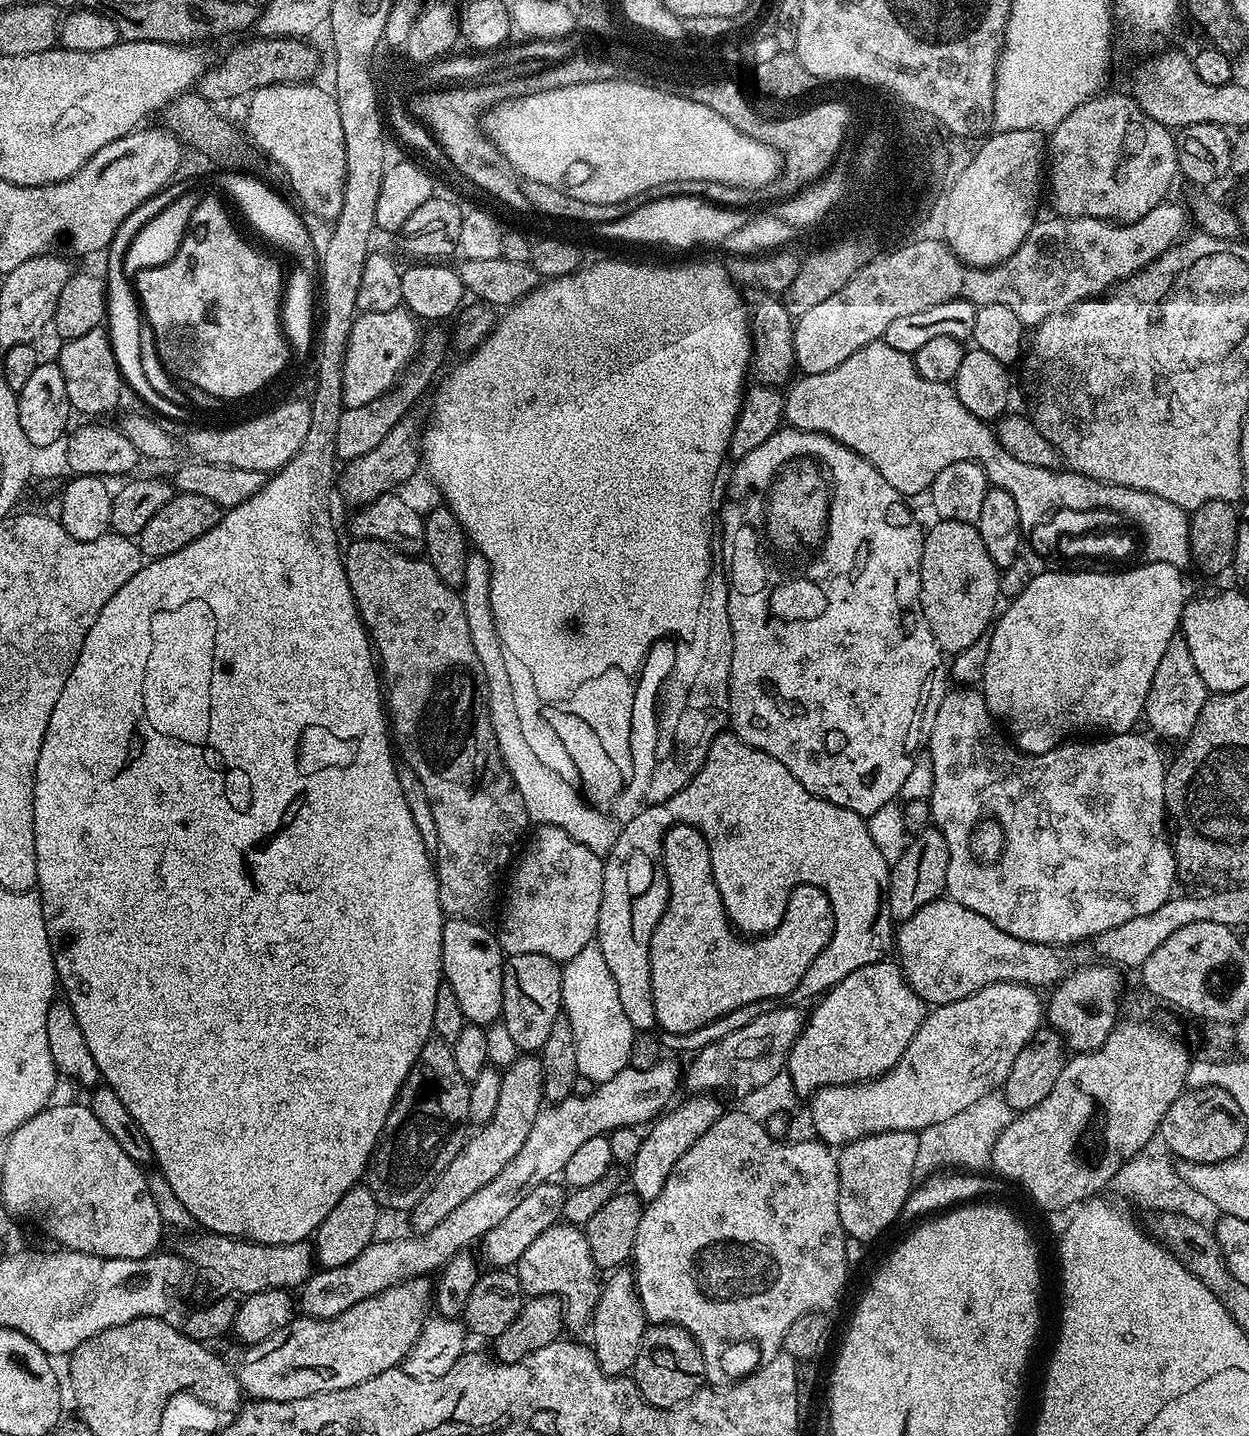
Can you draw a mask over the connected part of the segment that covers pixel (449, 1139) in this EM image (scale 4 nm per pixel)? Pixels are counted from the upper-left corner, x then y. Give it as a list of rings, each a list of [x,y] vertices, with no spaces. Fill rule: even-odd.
[[[439,1038],[429,1040],[426,1047],[420,1051],[419,1063],[424,1064],[424,1072],[421,1070],[413,1070],[406,1078],[406,1082],[400,1088],[400,1097],[394,1102],[394,1106],[390,1110],[390,1114],[384,1123],[384,1129],[380,1135],[380,1143],[376,1145],[376,1149],[372,1152],[372,1158],[368,1161],[368,1171],[366,1173],[366,1187],[372,1191],[376,1203],[380,1205],[381,1209],[388,1210],[393,1208],[394,1211],[400,1212],[403,1210],[411,1210],[416,1203],[422,1198],[422,1194],[426,1194],[426,1190],[430,1190],[430,1186],[434,1186],[434,1182],[442,1174],[442,1170],[446,1170],[446,1166],[450,1166],[450,1162],[454,1162],[454,1154],[458,1154],[458,1150],[464,1147],[466,1139],[465,1133],[452,1132],[456,1128],[456,1124],[465,1123],[468,1120],[468,1111],[470,1110],[470,1090],[468,1089],[469,1081],[462,1078],[462,1074],[458,1074],[458,1070],[454,1066],[454,1058],[452,1057],[451,1047],[445,1041]]]

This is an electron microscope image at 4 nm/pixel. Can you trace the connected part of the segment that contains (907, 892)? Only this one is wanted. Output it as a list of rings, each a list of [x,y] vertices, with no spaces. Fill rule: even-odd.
[[[935,826],[915,833],[909,839],[905,853],[891,865],[888,878],[888,895],[886,912],[893,921],[908,920],[922,906],[941,899],[946,892],[946,870],[950,866],[950,846],[946,846],[946,838]]]

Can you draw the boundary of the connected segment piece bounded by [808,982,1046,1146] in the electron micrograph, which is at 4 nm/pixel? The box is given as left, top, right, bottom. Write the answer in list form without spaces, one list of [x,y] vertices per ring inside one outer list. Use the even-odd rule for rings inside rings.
[[[998,982],[962,998],[958,1002],[941,1004],[927,1013],[918,1034],[906,1046],[902,1058],[890,1072],[858,1084],[835,1084],[819,1088],[810,1097],[808,1112],[812,1115],[812,1128],[817,1137],[829,1146],[853,1144],[863,1136],[879,1132],[915,1132],[935,1123],[946,1122],[966,1107],[978,1102],[984,1095],[997,1091],[1010,1074],[1018,1050],[1034,1038],[1046,1020],[1046,1004],[1037,989],[1026,984]]]

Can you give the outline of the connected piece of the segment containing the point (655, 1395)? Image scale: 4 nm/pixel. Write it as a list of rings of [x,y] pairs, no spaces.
[[[652,1324],[644,1329],[634,1379],[648,1404],[656,1408],[676,1408],[705,1387],[704,1355],[700,1353],[696,1339],[685,1328],[676,1324]]]

